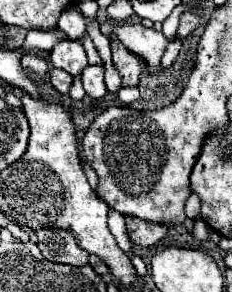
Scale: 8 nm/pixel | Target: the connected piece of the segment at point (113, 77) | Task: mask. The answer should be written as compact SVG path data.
M105 58L105 84L107 84L107 90L109 92L117 92L121 88L121 76L119 72L113 68L111 64L111 58Z

